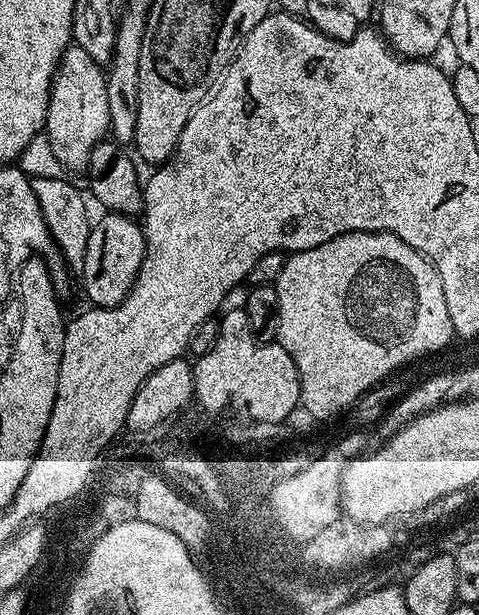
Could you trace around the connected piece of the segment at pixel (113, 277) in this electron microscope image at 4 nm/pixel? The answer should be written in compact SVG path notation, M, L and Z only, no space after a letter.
M104 213L101 216L91 224L82 280L92 307L117 307L130 293L144 260L144 229L131 215Z

